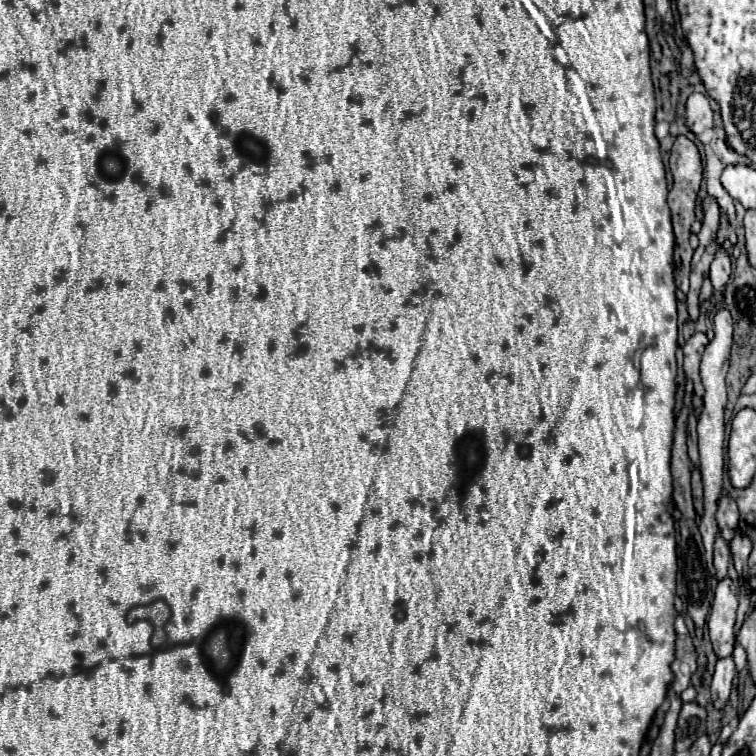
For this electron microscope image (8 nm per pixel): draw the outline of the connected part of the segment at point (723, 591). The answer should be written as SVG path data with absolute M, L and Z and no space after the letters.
M724 577L716 585L716 595L708 619L710 641L718 657L732 655L736 609L738 609L738 597L736 597L734 581L730 577Z

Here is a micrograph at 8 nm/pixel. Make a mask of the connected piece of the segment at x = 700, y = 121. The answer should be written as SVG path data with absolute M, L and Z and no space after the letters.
M692 93L688 97L688 101L686 101L686 123L696 135L702 135L704 131L714 127L712 109L710 109L706 95Z

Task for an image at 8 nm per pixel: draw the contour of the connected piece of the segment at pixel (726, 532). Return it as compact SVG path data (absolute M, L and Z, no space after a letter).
M722 493L718 499L716 521L722 531L722 537L730 541L738 529L738 507L736 507L736 501L728 493Z

